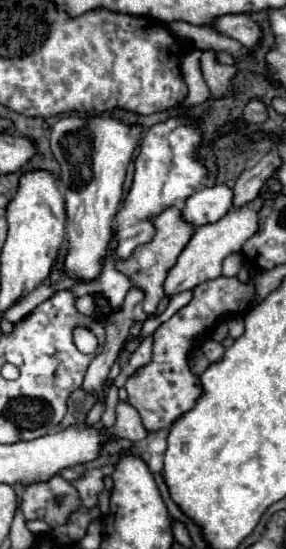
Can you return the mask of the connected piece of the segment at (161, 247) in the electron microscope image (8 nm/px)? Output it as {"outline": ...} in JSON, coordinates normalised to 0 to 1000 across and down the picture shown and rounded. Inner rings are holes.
{"outline":[[[612,375],[584,379],[577,386],[563,386],[563,390],[542,397],[542,415],[549,415],[549,426],[542,426],[535,441],[486,448],[451,474],[416,474],[416,477],[402,481],[416,495],[430,495],[444,506],[458,506],[458,514],[507,532],[500,565],[507,565],[507,572],[521,572],[521,576],[542,572],[556,546],[577,539],[570,514],[577,514],[577,506],[584,506],[584,495],[612,485],[626,463],[640,459],[640,452],[654,448],[654,441],[668,437],[675,423],[682,423],[682,412],[668,412],[661,404],[640,404],[633,383],[612,379]]]}

